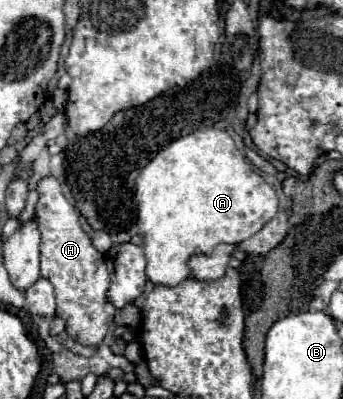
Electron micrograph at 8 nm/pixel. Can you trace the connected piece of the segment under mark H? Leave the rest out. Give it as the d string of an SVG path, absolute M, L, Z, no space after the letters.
M44 178L38 184L40 200L36 204L36 220L42 232L40 244L40 272L54 284L56 316L66 320L66 332L88 346L98 346L112 326L114 306L106 300L110 284L104 256L92 246L92 240L80 226L78 210L64 198L56 178Z

